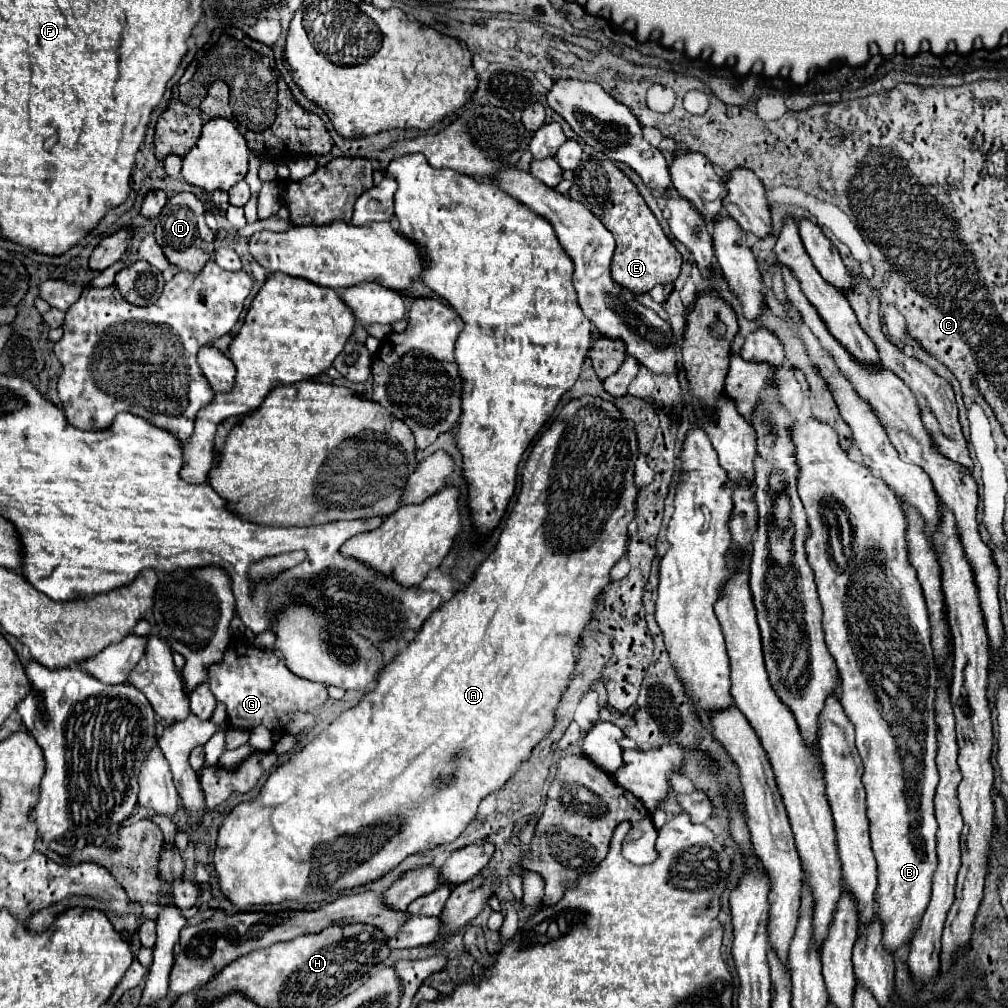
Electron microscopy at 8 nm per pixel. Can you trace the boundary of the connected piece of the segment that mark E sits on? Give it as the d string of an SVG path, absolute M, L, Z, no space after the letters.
M584 159L576 171L568 195L574 201L584 203L614 235L616 253L612 259L612 277L618 285L632 291L634 295L640 295L648 293L656 283L666 285L678 279L682 265L680 253L664 235L658 219L640 197L636 185L616 165L604 165L596 159Z

